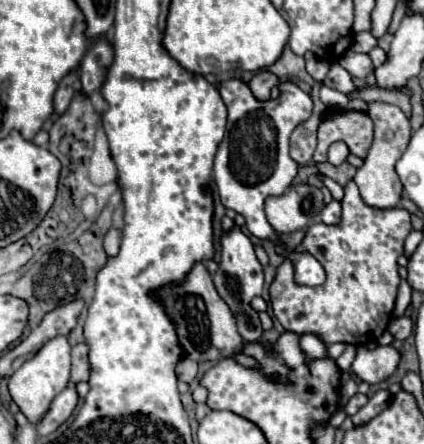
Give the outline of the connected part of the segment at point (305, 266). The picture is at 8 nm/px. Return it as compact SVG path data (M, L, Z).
M285 253L295 263L295 281L301 285L321 285L325 271L319 261L307 253Z

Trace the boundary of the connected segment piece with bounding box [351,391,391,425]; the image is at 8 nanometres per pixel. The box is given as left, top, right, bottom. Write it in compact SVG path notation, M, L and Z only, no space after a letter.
M377 391L369 399L369 403L351 417L353 425L363 425L365 421L371 421L373 417L377 417L377 413L381 413L389 405L389 401L391 401L391 393L389 391Z

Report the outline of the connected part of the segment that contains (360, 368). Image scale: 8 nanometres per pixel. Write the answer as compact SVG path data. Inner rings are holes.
M377 345L377 349L369 351L365 347L357 347L357 357L351 365L351 371L367 383L381 383L389 379L401 363L401 353L393 345Z

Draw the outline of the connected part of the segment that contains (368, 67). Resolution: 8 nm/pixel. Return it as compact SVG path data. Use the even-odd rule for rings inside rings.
M345 51L343 57L339 59L339 65L345 67L351 73L351 77L357 77L357 79L365 79L373 71L373 63L369 55L355 53L355 51Z

